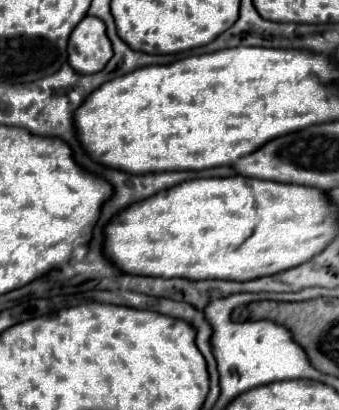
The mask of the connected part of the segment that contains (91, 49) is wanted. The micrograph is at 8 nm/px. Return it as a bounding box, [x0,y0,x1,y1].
[68,16,112,74]

